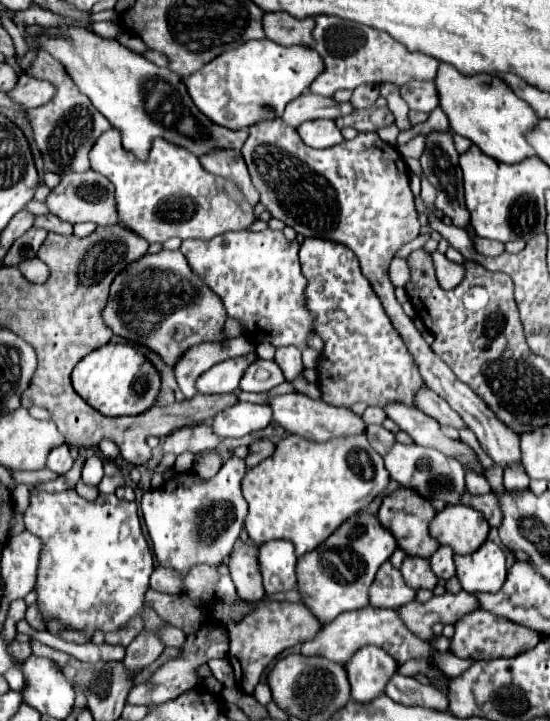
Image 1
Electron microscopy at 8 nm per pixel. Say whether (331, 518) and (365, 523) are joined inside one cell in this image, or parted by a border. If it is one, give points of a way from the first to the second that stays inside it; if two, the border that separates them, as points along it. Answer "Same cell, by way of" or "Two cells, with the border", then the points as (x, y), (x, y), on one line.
Two cells, with the border (297, 559), (315, 550), (350, 516), (364, 510)

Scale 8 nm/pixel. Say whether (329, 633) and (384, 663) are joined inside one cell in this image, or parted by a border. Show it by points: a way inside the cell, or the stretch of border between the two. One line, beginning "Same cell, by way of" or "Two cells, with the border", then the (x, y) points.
Two cells, with the border (345, 665), (349, 663), (351, 657), (362, 646), (367, 645), (376, 645), (383, 648), (399, 665)

